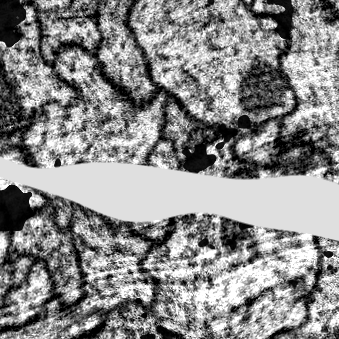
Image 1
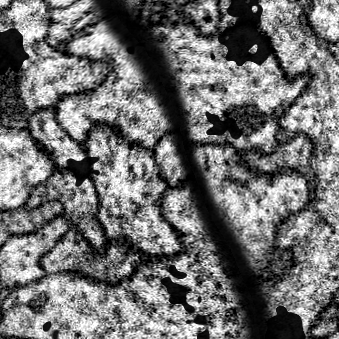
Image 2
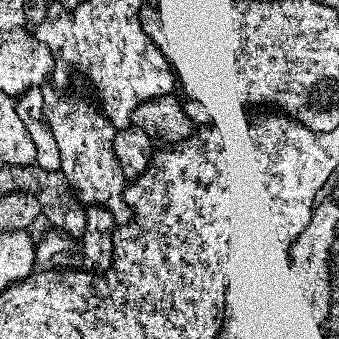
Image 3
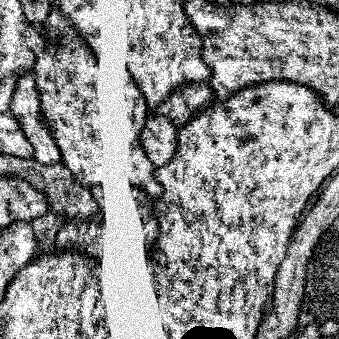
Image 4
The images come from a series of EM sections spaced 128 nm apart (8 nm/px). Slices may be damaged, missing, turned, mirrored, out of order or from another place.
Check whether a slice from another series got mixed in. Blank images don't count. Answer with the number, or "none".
none

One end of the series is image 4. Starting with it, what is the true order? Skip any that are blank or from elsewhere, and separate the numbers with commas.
4, 3, 2, 1

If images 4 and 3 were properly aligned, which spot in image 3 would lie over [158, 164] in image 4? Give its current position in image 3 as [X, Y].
[124, 168]

